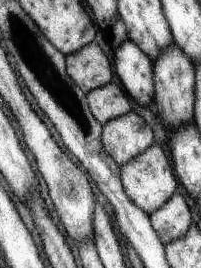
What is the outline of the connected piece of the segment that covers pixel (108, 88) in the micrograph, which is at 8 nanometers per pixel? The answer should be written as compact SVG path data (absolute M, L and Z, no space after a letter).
M114 81L90 90L86 94L91 111L102 125L132 110L132 105L128 101L128 95Z

